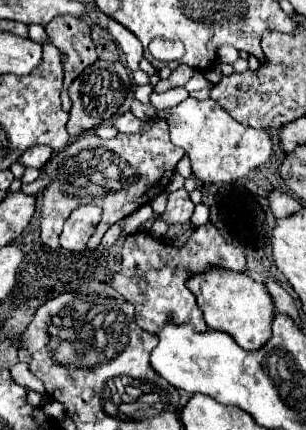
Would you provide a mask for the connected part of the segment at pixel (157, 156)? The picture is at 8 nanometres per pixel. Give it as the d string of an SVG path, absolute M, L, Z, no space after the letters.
M165 120L153 122L153 126L149 130L143 130L141 134L119 134L109 140L97 138L95 134L85 134L67 144L45 166L45 174L51 178L51 186L43 190L41 242L57 250L63 222L69 218L71 210L81 204L97 204L103 210L101 222L87 243L89 249L95 249L95 246L101 244L103 234L113 224L135 212L139 208L139 200L143 200L151 192L153 184L149 182L149 174L159 172L159 176L153 174L153 182L159 184L159 180L163 178L163 190L167 188L183 154L185 152L181 148L175 148L171 144Z

